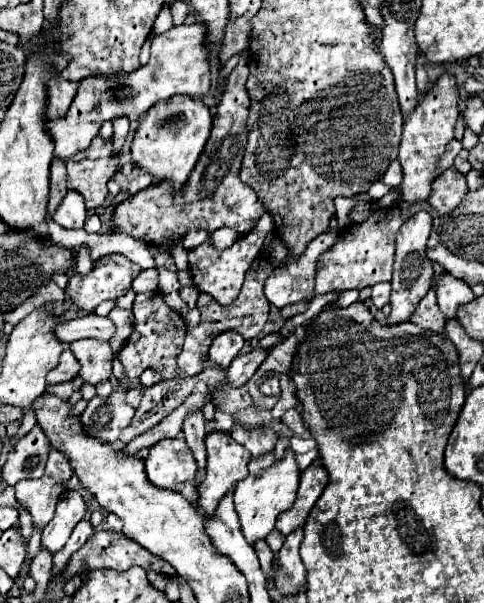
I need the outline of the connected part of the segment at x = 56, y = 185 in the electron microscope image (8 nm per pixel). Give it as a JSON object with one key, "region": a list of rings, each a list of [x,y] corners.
{"region":[[[53,158],[51,162],[51,196],[49,196],[49,214],[57,210],[61,200],[67,194],[67,172],[65,162],[59,158]]]}

